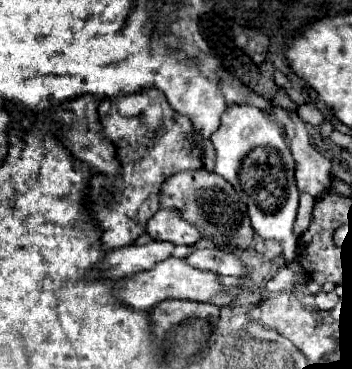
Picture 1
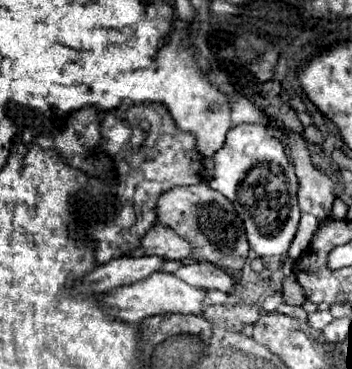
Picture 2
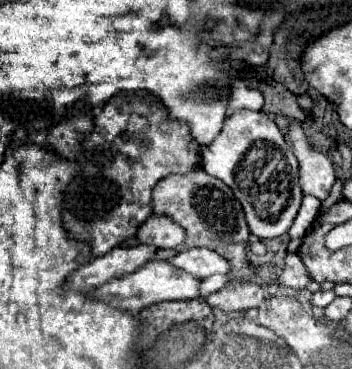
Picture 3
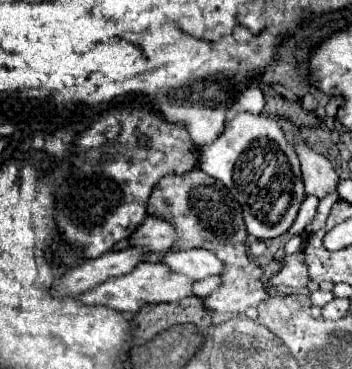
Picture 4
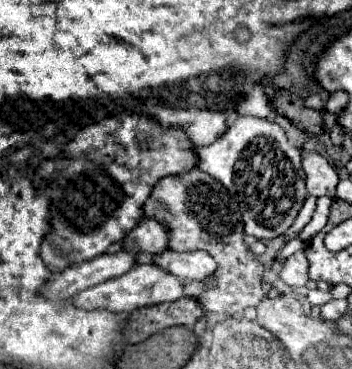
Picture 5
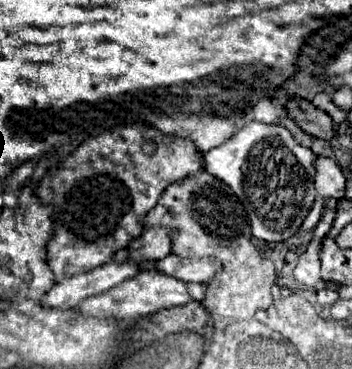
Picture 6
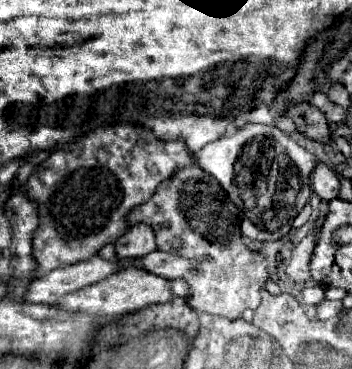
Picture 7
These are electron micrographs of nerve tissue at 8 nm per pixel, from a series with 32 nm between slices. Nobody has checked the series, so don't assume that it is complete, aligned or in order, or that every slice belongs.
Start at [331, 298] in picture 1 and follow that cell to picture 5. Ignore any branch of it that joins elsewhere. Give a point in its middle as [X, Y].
[317, 297]

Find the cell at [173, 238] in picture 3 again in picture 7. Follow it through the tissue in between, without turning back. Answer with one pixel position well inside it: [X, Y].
[142, 239]

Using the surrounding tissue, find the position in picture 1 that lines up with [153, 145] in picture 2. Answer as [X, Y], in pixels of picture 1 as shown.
[150, 133]

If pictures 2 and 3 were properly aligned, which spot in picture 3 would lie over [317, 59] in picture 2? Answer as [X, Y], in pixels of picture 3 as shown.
[310, 39]

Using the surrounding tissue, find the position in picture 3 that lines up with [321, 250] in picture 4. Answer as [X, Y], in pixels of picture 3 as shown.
[321, 250]

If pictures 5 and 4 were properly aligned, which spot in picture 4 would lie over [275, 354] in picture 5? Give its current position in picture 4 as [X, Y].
[275, 354]

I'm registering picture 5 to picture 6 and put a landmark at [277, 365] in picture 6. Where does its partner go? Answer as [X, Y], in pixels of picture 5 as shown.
[264, 364]

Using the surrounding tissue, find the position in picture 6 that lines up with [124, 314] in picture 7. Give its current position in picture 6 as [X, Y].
[136, 319]

